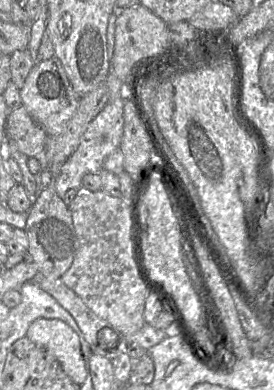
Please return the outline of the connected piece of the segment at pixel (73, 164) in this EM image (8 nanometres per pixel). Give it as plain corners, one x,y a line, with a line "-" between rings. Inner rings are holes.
124,95
110,100
100,113
89,123
81,142
76,151
61,166
57,177
53,178
49,169
41,170
40,191
48,187
53,187
56,194
62,199
66,192
71,189
79,189
82,187
81,180
85,174
102,172
103,162
105,158
119,149
123,135
124,119
123,119

